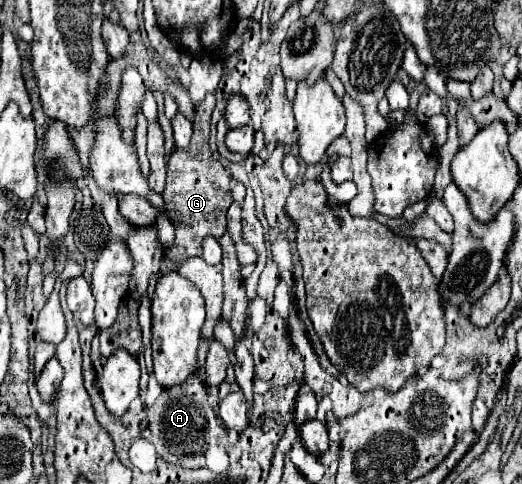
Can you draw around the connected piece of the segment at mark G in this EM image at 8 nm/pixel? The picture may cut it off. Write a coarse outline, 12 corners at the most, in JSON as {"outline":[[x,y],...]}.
{"outline":[[216,97],[196,105],[188,149],[168,161],[170,259],[226,233],[230,173],[208,147]]}

